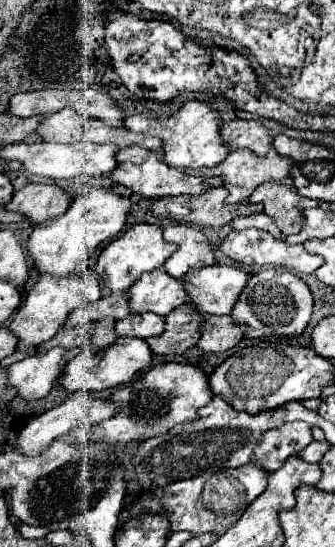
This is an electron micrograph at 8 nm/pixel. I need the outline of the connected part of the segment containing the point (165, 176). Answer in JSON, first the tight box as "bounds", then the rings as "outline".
{"bounds":[110,146,222,198],"outline":[[[138,146],[118,150],[116,160],[118,160],[118,168],[112,172],[110,178],[148,198],[162,198],[162,196],[176,196],[176,194],[196,196],[196,194],[204,192],[206,188],[222,186],[222,180],[218,180],[218,176],[216,178],[202,178],[202,176],[194,178],[178,168],[170,168],[168,164],[162,164],[162,152],[152,152],[152,150],[138,148]]]}

